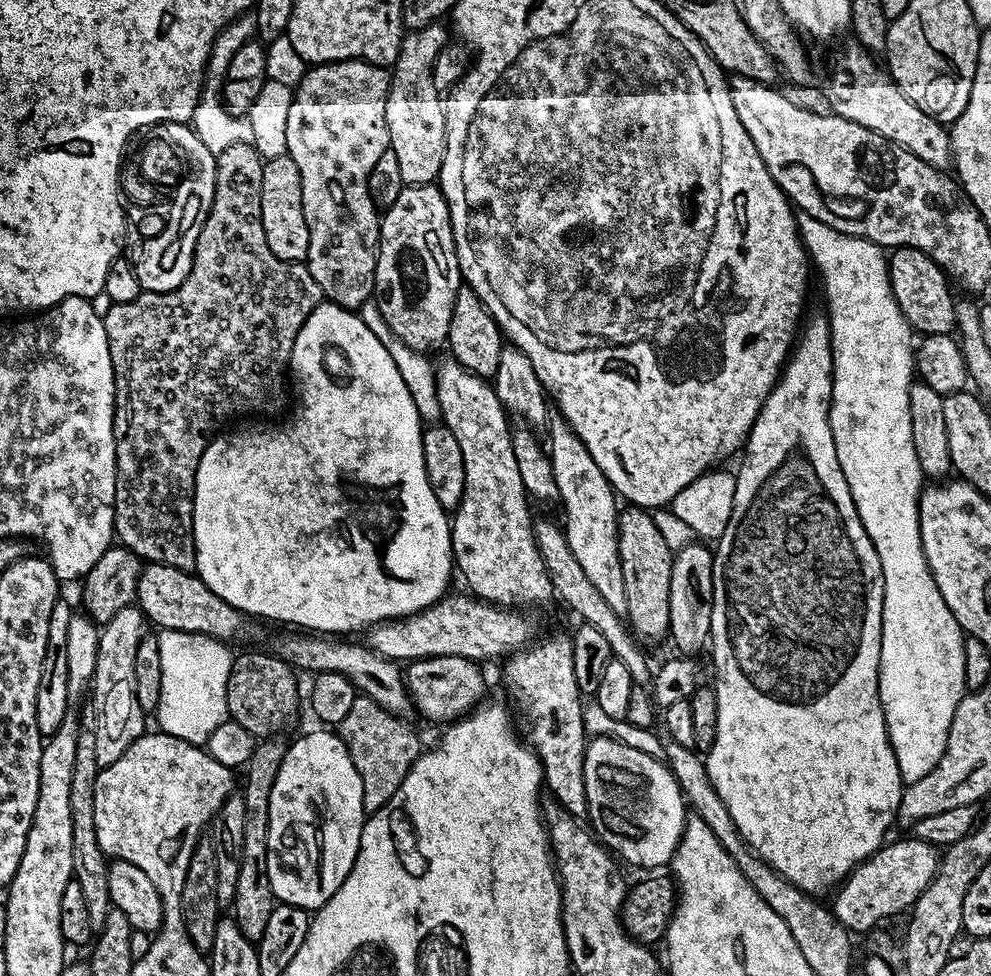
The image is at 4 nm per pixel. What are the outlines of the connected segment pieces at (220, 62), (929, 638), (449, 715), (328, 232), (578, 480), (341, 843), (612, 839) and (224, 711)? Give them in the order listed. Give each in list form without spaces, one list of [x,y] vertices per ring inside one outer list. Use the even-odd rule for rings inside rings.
[[[249,10],[238,14],[233,20],[220,31],[216,41],[212,44],[212,52],[208,55],[208,66],[206,69],[206,79],[204,90],[200,93],[200,101],[194,110],[190,121],[191,127],[196,127],[196,136],[209,148],[212,154],[226,150],[226,146],[231,144],[252,143],[251,128],[247,119],[229,112],[222,99],[222,89],[226,70],[230,66],[230,58],[238,46],[244,46],[251,40],[257,39],[256,34],[256,14]]]
[[[804,216],[799,221],[800,239],[810,253],[811,263],[820,271],[824,278],[824,300],[828,303],[827,318],[832,326],[832,405],[828,407],[830,430],[834,434],[834,450],[838,454],[838,466],[842,466],[842,474],[846,474],[846,482],[850,486],[850,494],[856,503],[862,526],[874,542],[874,550],[878,550],[878,558],[882,562],[882,578],[884,579],[884,605],[882,606],[882,634],[880,635],[880,669],[878,670],[878,694],[880,705],[884,711],[884,721],[888,731],[888,740],[894,750],[894,758],[898,762],[900,779],[905,785],[918,782],[926,774],[938,766],[947,746],[947,735],[950,734],[951,722],[958,702],[962,702],[966,691],[966,654],[964,641],[966,633],[954,618],[950,606],[946,606],[946,598],[942,598],[942,590],[938,590],[938,582],[934,582],[934,574],[926,562],[926,554],[922,550],[922,534],[920,533],[920,493],[926,484],[926,477],[918,466],[918,454],[914,454],[914,442],[910,432],[910,386],[914,383],[914,329],[908,324],[902,314],[898,302],[892,293],[888,281],[888,256],[880,245],[866,238],[858,238],[850,234],[842,234],[826,222],[818,222],[813,216]]]
[[[431,656],[411,661],[406,668],[406,681],[412,707],[428,720],[437,720],[440,726],[447,726],[463,720],[473,708],[480,707],[485,699],[488,684],[479,663],[453,656]]]
[[[335,60],[333,64],[317,64],[309,67],[301,82],[294,88],[290,112],[286,123],[287,156],[294,158],[298,165],[298,174],[302,174],[302,214],[306,214],[306,226],[310,230],[310,246],[308,247],[307,266],[310,274],[314,274],[314,282],[324,291],[325,297],[339,308],[359,310],[363,304],[373,299],[376,286],[376,249],[380,246],[381,217],[368,193],[368,179],[370,170],[374,170],[374,162],[382,158],[382,154],[389,151],[388,127],[386,126],[386,98],[390,72],[387,67],[379,64],[368,64],[364,60]]]
[[[556,418],[547,425],[547,432],[550,436],[550,442],[547,441],[546,448],[554,470],[558,504],[564,507],[562,527],[566,534],[566,542],[570,542],[570,551],[574,554],[574,558],[578,558],[578,563],[582,565],[582,571],[590,578],[590,583],[602,593],[602,598],[606,598],[606,602],[610,602],[610,606],[615,612],[627,613],[628,603],[624,597],[624,579],[622,578],[620,555],[616,545],[616,522],[618,519],[616,503],[618,503],[618,497],[612,491],[612,484],[606,478],[606,474],[602,474],[598,462],[594,462],[590,450],[586,450],[582,438],[578,438],[578,434],[571,426],[564,423],[563,419]]]
[[[320,731],[324,732],[308,732],[288,744],[282,770],[278,770],[278,782],[274,782],[274,790],[270,794],[270,886],[279,903],[309,910],[323,906],[336,893],[338,886],[342,886],[346,874],[350,874],[366,819],[362,778],[358,778],[358,770],[354,770],[348,747],[335,731]]]
[[[594,736],[587,741],[584,750],[584,785],[588,803],[587,819],[592,820],[591,831],[609,852],[619,857],[625,865],[648,868],[644,870],[660,870],[663,864],[664,867],[671,865],[672,855],[684,833],[686,801],[667,763],[642,750],[634,750],[634,746],[626,746],[612,736]]]
[[[163,630],[158,636],[158,650],[162,654],[162,698],[158,702],[154,719],[157,720],[159,731],[170,734],[174,738],[182,738],[191,744],[203,745],[207,742],[213,734],[215,734],[221,726],[224,725],[225,720],[229,719],[228,703],[226,702],[226,686],[230,678],[230,670],[232,669],[232,662],[234,659],[233,653],[228,653],[229,645],[223,640],[215,640],[213,636],[203,636],[197,632],[179,632],[178,630]]]

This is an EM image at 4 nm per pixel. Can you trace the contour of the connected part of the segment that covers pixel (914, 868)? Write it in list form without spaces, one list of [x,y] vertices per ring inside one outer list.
[[[915,838],[896,840],[893,844],[885,843],[873,856],[863,860],[843,884],[835,889],[830,900],[832,913],[852,934],[867,934],[881,923],[879,920],[884,920],[895,912],[907,913],[922,890],[930,886],[940,865],[941,855],[941,849],[937,845]]]

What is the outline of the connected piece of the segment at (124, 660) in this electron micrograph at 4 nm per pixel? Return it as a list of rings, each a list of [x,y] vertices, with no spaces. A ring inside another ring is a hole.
[[[139,607],[123,608],[100,628],[100,641],[96,665],[90,685],[91,707],[96,714],[94,751],[98,753],[101,768],[110,766],[130,750],[130,746],[146,731],[146,713],[138,706],[134,694],[134,654],[138,654],[138,642],[146,634],[146,617]]]

